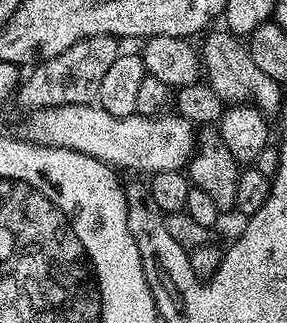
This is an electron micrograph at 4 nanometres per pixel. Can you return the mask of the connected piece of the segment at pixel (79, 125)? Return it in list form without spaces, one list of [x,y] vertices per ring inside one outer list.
[[[66,104],[33,110],[27,117],[18,130],[24,141],[82,152],[120,172],[137,170],[140,176],[184,170],[192,161],[197,147],[197,131],[192,123],[175,112],[159,114],[156,118],[137,113],[119,118],[106,112],[99,104]]]

